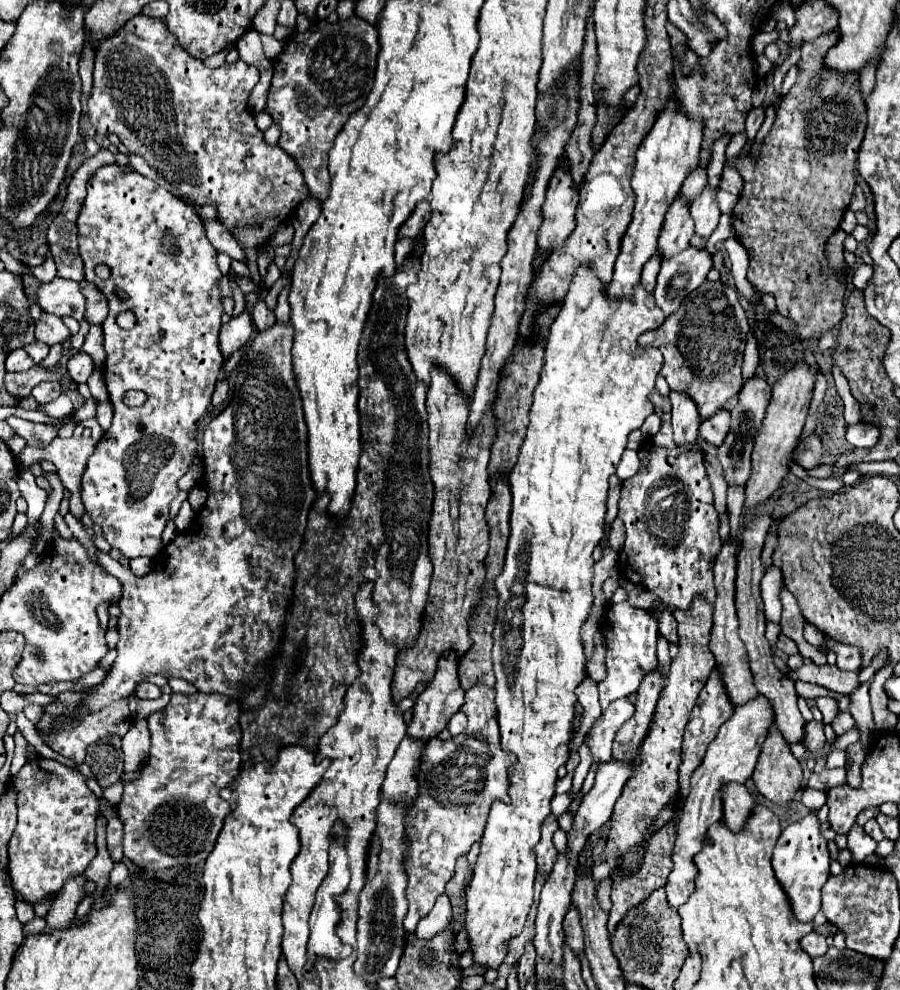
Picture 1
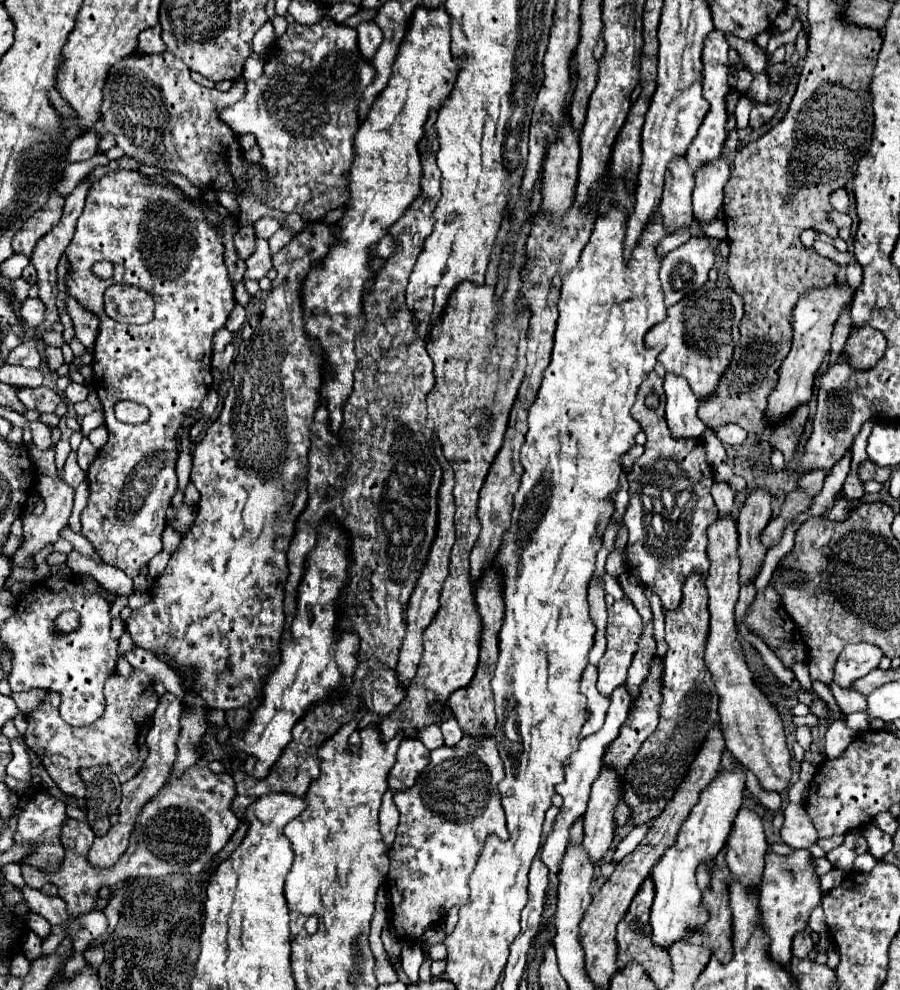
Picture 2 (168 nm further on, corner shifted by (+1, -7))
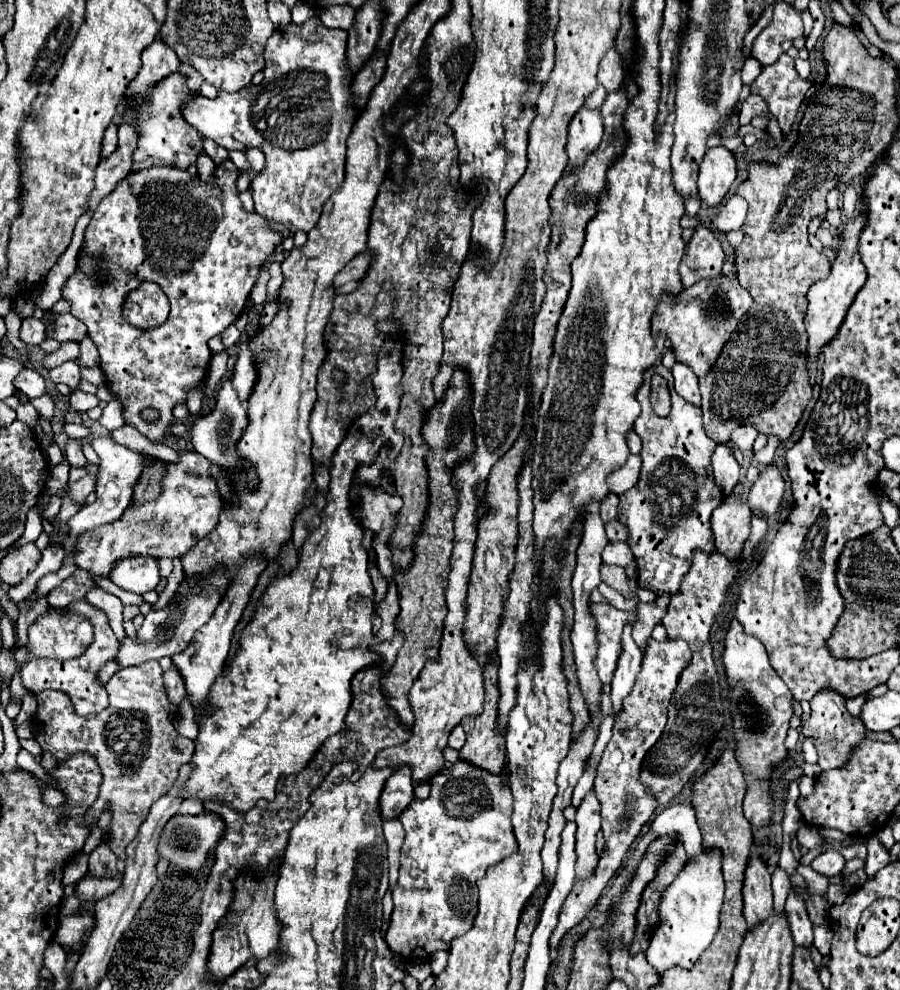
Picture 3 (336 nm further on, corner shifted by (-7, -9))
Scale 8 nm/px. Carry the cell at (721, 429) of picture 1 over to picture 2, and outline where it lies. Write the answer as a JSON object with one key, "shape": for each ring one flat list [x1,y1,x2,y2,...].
{"shape":[[724,424,716,432,716,436,720,438,720,442,734,446,734,444,742,444,746,440,746,430,740,428,740,426,736,426,736,424]]}

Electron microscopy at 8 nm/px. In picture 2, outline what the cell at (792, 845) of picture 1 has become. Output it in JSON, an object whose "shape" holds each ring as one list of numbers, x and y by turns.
{"shape":[[792,848,788,856,780,856,774,852,766,854,766,866,762,874,760,886,760,910,764,918,764,928,770,934,770,952,774,960,780,964,788,964,792,958,792,936,796,932,804,932,808,926,808,918,812,910,822,900,820,876,816,874,814,858,804,848]]}

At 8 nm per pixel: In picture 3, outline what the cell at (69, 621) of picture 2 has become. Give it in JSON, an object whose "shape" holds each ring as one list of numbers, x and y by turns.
{"shape":[[48,606,48,610,38,616,34,620,34,624,28,628,28,642,26,646,18,648,16,654,14,654,14,660,16,660,16,674,10,682,10,690,12,690,12,696,16,698,22,698,28,690,24,688,22,684,22,678,20,678,20,666,30,660,32,656,34,658,54,658,54,660,70,660,70,658,76,658,80,656,88,646,92,644,92,622,86,618,86,616,80,616,76,612,68,612,66,608,52,608]]}

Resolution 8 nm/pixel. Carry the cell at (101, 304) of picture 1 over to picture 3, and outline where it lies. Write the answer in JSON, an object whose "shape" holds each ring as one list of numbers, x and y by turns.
{"shape":[[84,338,80,342,80,356,78,356,76,364,80,368,94,368,94,366,98,366,98,362,100,362,98,360,98,350,96,350,94,342,90,338]]}

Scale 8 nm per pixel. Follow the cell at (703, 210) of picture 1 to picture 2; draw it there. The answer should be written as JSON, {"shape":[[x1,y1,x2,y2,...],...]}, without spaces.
{"shape":[[724,156,696,172,692,204,694,204,694,216,700,224,716,220,716,212,722,206,724,186,728,178,730,178,730,166]]}

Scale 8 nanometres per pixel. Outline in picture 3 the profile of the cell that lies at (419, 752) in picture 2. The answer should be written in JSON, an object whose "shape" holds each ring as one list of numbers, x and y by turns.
{"shape":[[402,766,384,784,384,790,380,796,382,818,384,820,398,818,404,812,404,808,412,802,412,798,414,798,414,786,410,778,410,768]]}

